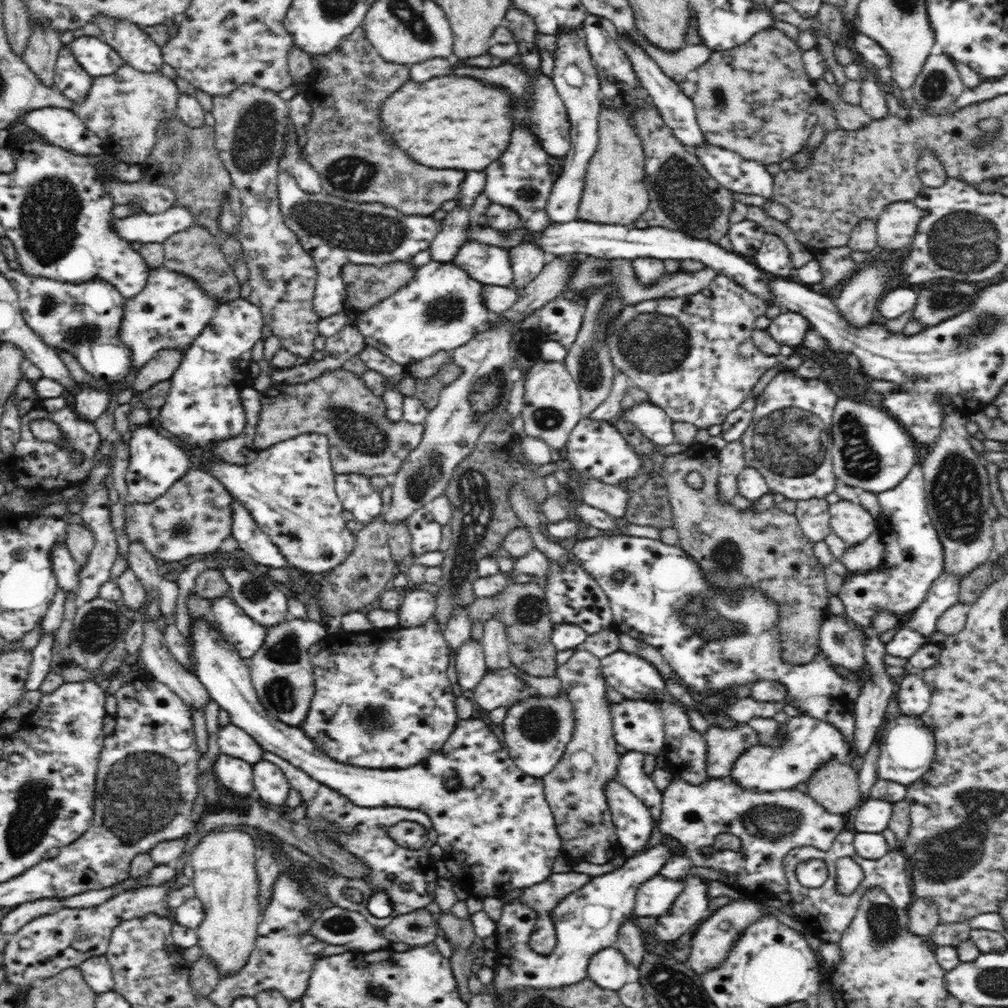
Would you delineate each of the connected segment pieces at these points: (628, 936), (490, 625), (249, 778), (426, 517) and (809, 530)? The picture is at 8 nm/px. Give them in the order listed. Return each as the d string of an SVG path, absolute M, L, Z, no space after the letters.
M635 919L622 922L622 926L619 928L616 948L632 964L633 970L638 968L638 964L642 964L642 958L644 958L645 954L645 944L645 935L640 927L638 927Z
M490 618L483 626L481 643L487 672L491 669L509 668L512 666L504 623L497 618Z
M220 754L214 764L220 785L238 796L250 796L253 786L252 765L237 757Z
M428 506L412 512L405 523L411 534L413 556L438 551L442 538L442 525L433 519Z
M824 498L796 501L794 515L798 519L801 532L812 544L825 541L833 532L830 526L829 506Z

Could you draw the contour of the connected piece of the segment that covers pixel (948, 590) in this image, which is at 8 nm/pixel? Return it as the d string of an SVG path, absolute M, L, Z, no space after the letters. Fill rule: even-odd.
M942 572L932 583L922 604L903 619L903 626L921 632L922 636L930 637L937 630L937 620L951 606L959 603L960 578Z

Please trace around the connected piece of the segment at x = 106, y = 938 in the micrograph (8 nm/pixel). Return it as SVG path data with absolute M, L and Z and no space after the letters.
M166 882L162 886L146 886L120 892L106 902L90 908L61 908L55 913L27 922L18 932L7 937L8 941L2 950L5 979L28 990L38 980L50 978L65 968L78 967L81 962L93 956L104 955L108 950L113 928L121 922L148 914L168 916L171 906L166 898L172 885L173 883Z

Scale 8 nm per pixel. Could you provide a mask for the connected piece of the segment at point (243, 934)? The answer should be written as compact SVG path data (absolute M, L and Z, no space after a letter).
M228 830L228 832L210 831L208 836L201 838L202 842L193 848L189 862L194 869L193 888L195 897L203 904L204 920L197 926L198 944L222 977L230 976L238 972L246 964L257 939L257 928L263 916L260 903L261 890L258 889L258 872L255 867L256 844L252 840L252 834L244 834L244 831Z

